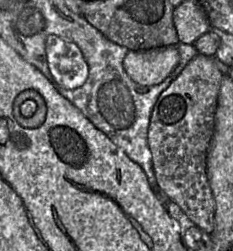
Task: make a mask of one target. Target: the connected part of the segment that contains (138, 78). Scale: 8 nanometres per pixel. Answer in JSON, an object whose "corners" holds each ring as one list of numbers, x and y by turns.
{"corners":[[168,46,144,51,130,51,123,60,129,77,141,86,160,84,179,61,176,47]]}

